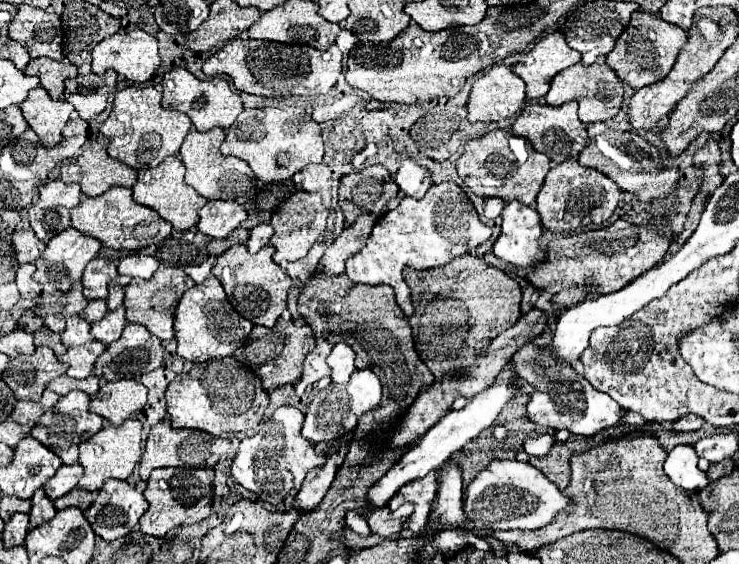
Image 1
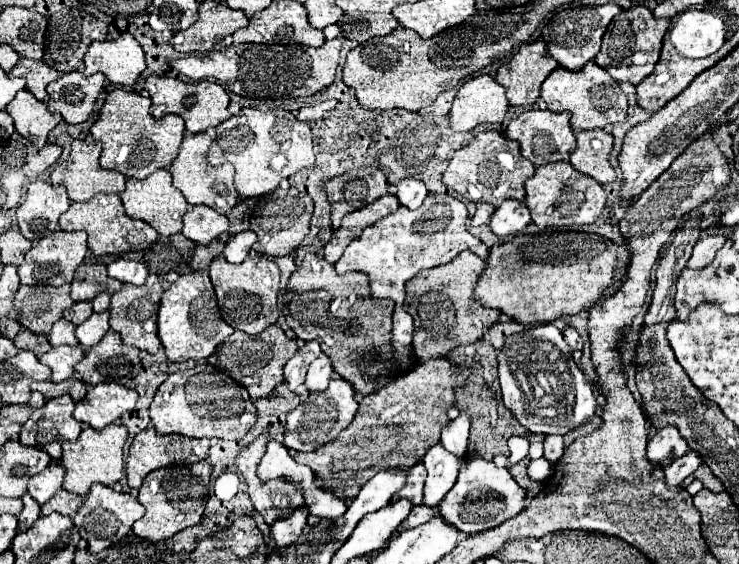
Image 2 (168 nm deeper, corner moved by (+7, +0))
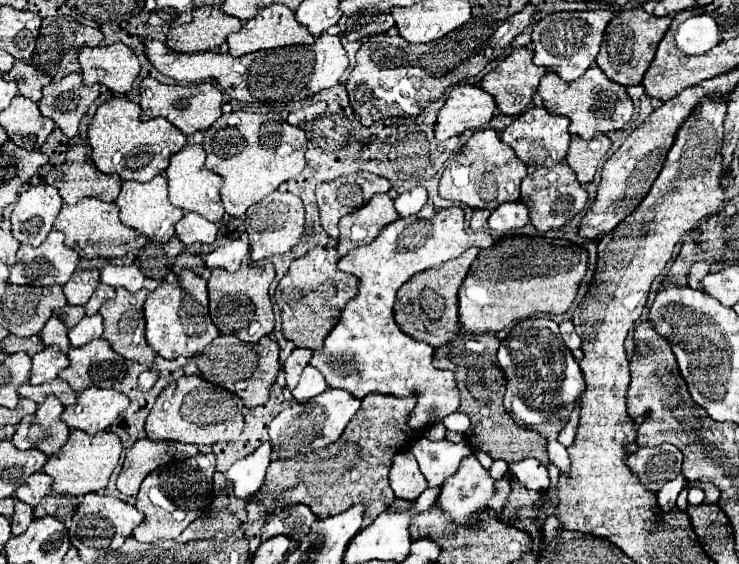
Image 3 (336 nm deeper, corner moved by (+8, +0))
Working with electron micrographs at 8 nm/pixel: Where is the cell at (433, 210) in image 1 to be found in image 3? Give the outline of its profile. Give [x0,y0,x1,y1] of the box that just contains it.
[311,204,493,430]

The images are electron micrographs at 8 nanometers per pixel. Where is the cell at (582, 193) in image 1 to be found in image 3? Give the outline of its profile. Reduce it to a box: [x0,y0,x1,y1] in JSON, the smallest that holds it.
[521,162,589,232]

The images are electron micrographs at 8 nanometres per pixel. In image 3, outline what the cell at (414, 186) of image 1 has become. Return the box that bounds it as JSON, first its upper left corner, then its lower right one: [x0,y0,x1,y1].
[395,186,427,218]

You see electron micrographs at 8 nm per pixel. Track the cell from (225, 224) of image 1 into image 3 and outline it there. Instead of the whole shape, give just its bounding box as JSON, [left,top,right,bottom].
[175,212,217,246]

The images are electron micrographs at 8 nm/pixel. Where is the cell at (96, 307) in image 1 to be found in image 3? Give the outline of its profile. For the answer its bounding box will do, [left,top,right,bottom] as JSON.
[59,306,85,328]

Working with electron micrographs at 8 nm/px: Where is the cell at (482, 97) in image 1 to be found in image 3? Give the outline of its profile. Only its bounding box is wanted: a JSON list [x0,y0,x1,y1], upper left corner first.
[435,84,497,140]

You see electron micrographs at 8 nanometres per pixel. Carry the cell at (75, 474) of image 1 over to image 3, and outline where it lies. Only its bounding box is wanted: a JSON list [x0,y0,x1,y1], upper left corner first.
[15,472,53,508]

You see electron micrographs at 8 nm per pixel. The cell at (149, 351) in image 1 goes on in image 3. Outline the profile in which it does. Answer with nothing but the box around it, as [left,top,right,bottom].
[61,338,127,392]

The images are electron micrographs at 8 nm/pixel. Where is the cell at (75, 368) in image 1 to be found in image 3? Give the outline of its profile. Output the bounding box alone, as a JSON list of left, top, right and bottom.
[31,346,69,384]

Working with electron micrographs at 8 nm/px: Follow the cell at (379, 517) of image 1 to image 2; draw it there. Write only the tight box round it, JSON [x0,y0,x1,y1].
[402,458,526,534]

